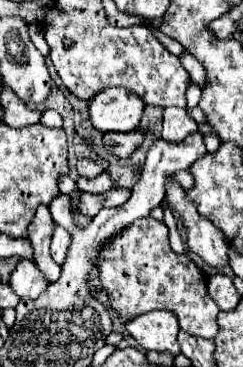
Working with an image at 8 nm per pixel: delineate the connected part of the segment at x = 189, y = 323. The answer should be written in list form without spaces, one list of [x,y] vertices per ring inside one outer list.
[[[147,216],[123,228],[101,246],[97,270],[111,310],[117,312],[123,322],[151,310],[169,310],[177,316],[181,330],[201,338],[213,338],[217,334],[219,308],[207,294],[207,278],[191,258],[171,250],[165,222]]]

